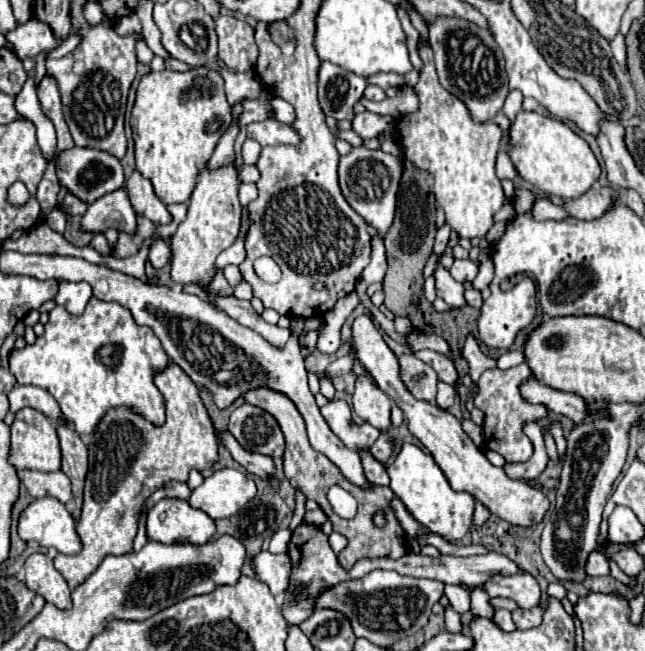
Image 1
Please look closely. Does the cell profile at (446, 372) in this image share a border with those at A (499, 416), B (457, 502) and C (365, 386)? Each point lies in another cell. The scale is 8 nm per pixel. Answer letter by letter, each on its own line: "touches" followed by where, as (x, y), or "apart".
A: apart
B: apart
C: apart

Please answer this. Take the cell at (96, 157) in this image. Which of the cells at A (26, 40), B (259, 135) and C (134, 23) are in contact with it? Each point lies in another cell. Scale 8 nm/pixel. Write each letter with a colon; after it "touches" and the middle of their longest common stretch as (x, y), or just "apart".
A: apart
B: apart
C: apart

